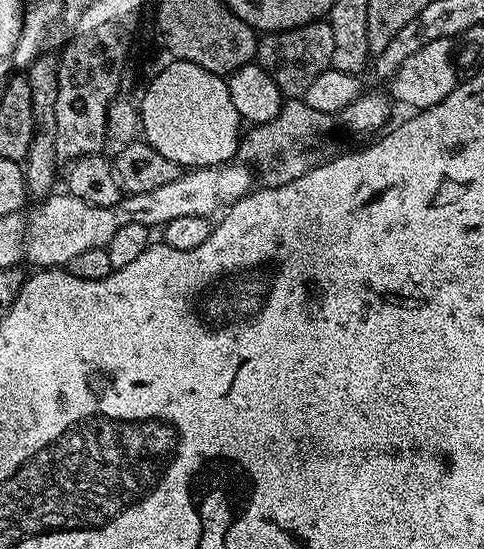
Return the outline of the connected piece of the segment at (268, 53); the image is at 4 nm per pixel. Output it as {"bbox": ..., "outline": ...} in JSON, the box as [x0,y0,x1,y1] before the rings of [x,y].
{"bbox":[255,21,334,99],"outline":[[[313,21],[301,27],[291,27],[288,31],[270,31],[259,36],[256,45],[255,62],[278,85],[281,96],[288,99],[298,99],[307,96],[310,85],[322,77],[324,71],[329,70],[334,57],[334,32],[330,30],[327,21]]]}

